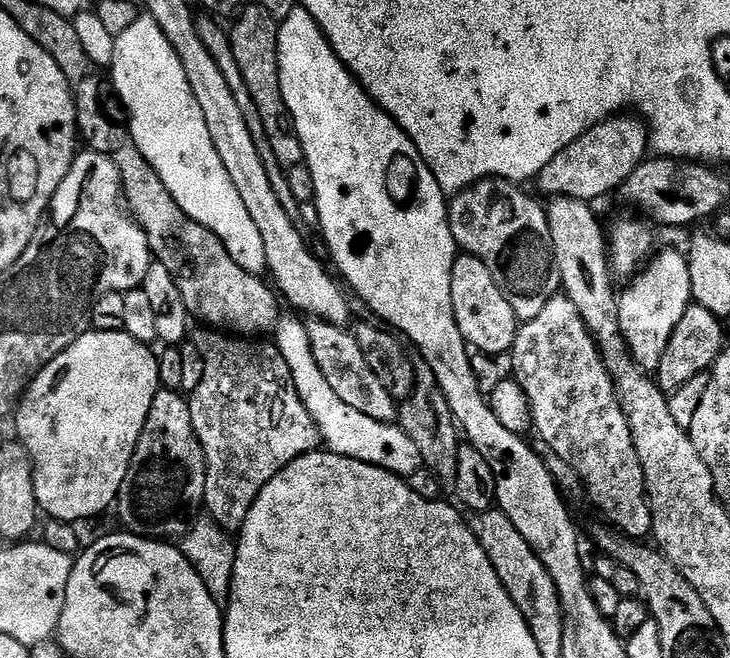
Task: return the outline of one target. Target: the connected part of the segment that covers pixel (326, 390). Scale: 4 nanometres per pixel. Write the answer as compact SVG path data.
M285 315L276 325L274 343L282 358L286 358L286 366L290 366L300 400L306 410L310 410L327 451L337 452L351 460L361 460L363 464L372 464L376 468L384 468L401 478L416 473L422 467L424 459L418 446L414 446L414 438L406 435L404 429L395 423L387 424L374 418L366 418L366 414L346 406L346 402L342 402L342 398L338 398L334 390L330 390L330 382L322 378L322 370L318 370L318 362L314 362L314 350L310 350L307 323L299 315L291 315Z

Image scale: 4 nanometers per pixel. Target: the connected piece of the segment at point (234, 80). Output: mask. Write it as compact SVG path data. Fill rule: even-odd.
M204 14L204 17L201 15L196 22L198 38L202 38L202 46L206 46L206 50L210 50L210 58L214 58L214 62L218 62L218 70L222 70L222 75L225 76L230 91L238 101L242 115L246 117L246 126L250 126L250 134L254 137L254 146L258 146L258 155L262 158L262 166L266 166L266 175L270 178L270 186L274 186L274 194L278 196L282 210L286 214L290 214L290 222L294 222L297 226L303 225L305 205L300 204L298 198L294 198L294 194L290 191L287 171L278 162L274 150L270 147L270 138L266 138L266 126L262 126L262 117L258 115L258 106L254 106L254 98L250 95L250 89L246 87L246 81L242 78L242 70L238 70L238 62L234 59L231 35L216 20L219 19L208 14Z

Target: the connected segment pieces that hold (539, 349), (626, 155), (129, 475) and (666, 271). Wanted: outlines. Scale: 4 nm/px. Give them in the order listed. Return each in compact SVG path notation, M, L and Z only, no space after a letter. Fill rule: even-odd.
M557 294L550 302L546 302L538 318L525 320L517 327L510 359L511 375L518 386L522 386L530 402L534 432L544 439L543 447L552 448L562 462L573 468L584 484L587 499L592 499L608 515L609 525L615 526L627 537L651 537L654 532L654 512L648 507L646 469L640 461L640 449L632 437L632 422L626 418L622 398L616 392L616 382L608 373L608 365L600 354L596 337L578 314L578 306L570 302L567 294Z
M617 114L603 120L601 124L595 124L586 134L582 134L566 150L562 150L540 172L538 183L548 198L569 196L585 202L597 202L603 196L608 196L612 191L623 189L624 184L634 174L636 167L643 162L650 152L650 133L647 123L643 119L632 114Z
M161 387L160 391L154 394L154 402L150 406L146 426L138 438L138 446L134 450L132 461L126 470L126 478L120 487L120 494L116 498L114 512L120 515L120 520L124 523L121 525L136 536L183 537L193 521L197 519L196 511L201 511L206 490L207 469L202 442L198 442L198 434L190 418L188 400L179 391Z
M672 248L659 252L629 283L633 284L619 293L616 302L616 323L620 326L620 333L632 351L632 359L644 370L654 370L662 362L662 354L666 354L666 342L670 342L674 326L682 322L682 314L686 314L689 304L693 303L687 255Z

